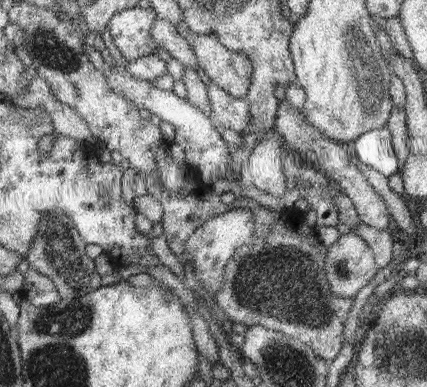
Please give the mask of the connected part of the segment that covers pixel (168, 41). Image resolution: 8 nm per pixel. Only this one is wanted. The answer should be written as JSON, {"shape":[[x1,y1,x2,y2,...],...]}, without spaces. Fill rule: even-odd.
{"shape":[[156,18,154,24,150,26,150,36,160,48,168,50,178,62,181,62,185,67,188,66,188,68,197,68,198,71,198,57,194,55,192,47,176,30,172,22,168,22,164,18]]}

